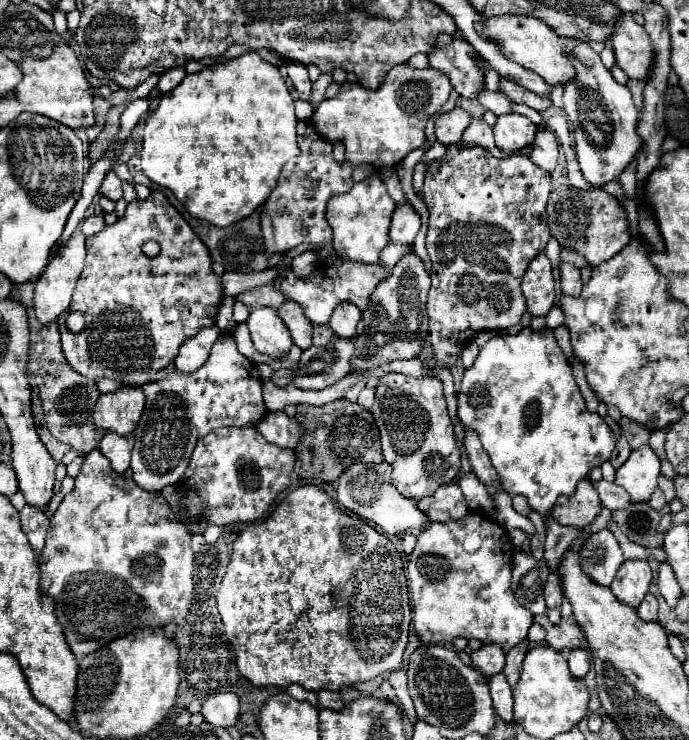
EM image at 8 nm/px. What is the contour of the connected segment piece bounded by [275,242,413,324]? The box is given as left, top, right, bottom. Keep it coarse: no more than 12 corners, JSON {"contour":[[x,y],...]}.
{"contour":[[389,242],[381,262],[337,258],[335,266],[275,286],[313,324],[327,324],[339,302],[367,306],[371,290],[411,246]]}

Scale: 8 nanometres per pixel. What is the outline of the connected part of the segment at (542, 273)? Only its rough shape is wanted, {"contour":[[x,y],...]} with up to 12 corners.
{"contour":[[543,252],[521,290],[531,316],[547,316],[555,300],[551,262]]}

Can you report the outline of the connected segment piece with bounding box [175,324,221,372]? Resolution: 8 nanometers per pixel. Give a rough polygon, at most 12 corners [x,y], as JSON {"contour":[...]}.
{"contour":[[219,326],[183,342],[175,368],[193,372],[209,358]]}

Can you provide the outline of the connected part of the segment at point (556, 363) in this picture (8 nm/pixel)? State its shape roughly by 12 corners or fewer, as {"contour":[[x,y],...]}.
{"contour":[[547,328],[491,338],[461,422],[541,516],[607,462]]}

